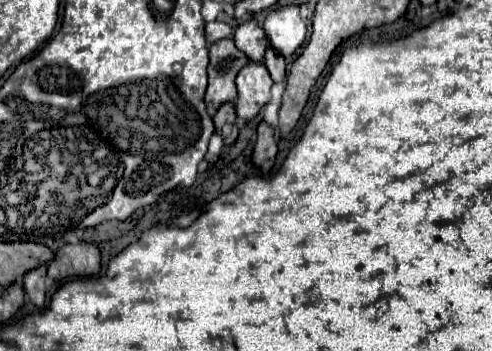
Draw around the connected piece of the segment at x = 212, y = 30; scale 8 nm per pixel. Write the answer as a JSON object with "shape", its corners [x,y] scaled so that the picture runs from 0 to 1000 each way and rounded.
{"shape":[[[419,63],[419,114],[423,114],[423,125],[431,125],[447,108],[459,108],[467,97],[472,97],[472,85],[467,85],[463,68],[455,68],[455,63]]]}

